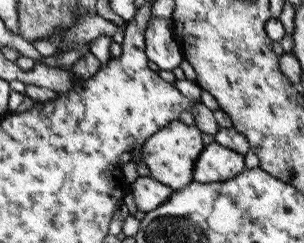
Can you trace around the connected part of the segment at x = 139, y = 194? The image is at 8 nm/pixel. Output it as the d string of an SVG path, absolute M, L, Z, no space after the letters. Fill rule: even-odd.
M139 176L131 185L136 207L145 213L157 209L174 192L172 187L162 184L151 176Z

